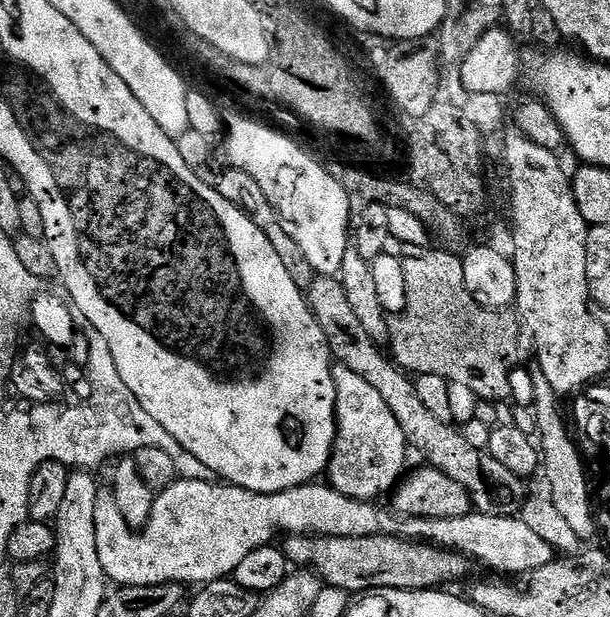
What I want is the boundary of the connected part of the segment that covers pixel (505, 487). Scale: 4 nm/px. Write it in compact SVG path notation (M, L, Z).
M314 276L307 290L309 310L319 323L323 335L329 344L329 352L334 362L351 367L355 375L367 379L379 395L383 395L387 407L391 407L391 415L403 427L406 446L413 449L422 457L424 464L430 469L443 471L443 475L455 479L455 483L463 486L467 491L470 506L476 512L483 515L499 515L500 517L512 517L520 510L526 496L522 478L516 477L499 459L495 459L484 448L472 445L460 428L443 422L434 416L426 404L419 399L419 393L414 385L414 378L398 367L388 356L385 357L382 346L377 345L367 331L363 331L363 323L352 309L351 303L347 303L347 291L343 291L340 280L337 277Z

